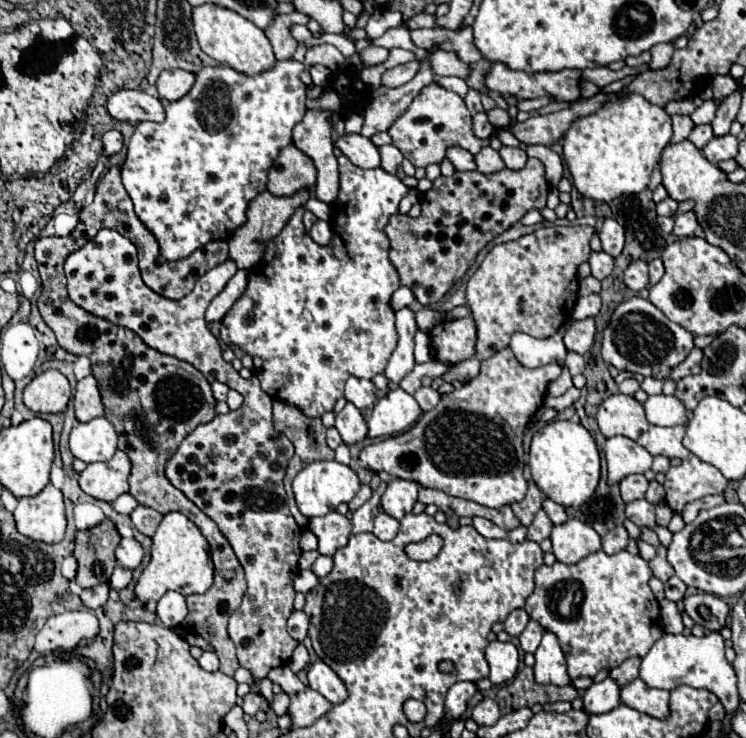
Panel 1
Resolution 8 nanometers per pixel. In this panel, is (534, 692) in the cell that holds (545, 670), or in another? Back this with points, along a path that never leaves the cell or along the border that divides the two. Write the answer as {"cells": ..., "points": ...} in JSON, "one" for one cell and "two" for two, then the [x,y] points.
{"cells":"two","points":[[533,667],[534,677],[538,683],[559,686],[571,684]]}

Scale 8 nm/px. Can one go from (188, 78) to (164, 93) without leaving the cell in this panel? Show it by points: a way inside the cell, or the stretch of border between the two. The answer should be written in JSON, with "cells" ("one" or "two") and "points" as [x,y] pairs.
{"cells":"one","points":[[175,82]]}

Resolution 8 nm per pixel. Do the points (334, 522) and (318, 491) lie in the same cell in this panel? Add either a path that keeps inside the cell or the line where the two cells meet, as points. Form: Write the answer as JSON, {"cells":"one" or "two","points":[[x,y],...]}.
{"cells":"two","points":[[309,520],[313,519],[314,517],[323,517],[324,515],[327,515],[328,513],[331,513],[332,511],[336,510]]}

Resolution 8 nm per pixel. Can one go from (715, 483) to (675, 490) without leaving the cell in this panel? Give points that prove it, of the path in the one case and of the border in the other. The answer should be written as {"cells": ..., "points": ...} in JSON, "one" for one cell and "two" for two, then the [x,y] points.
{"cells":"one","points":[[689,479]]}

